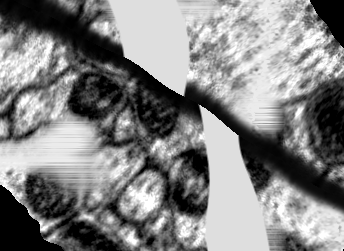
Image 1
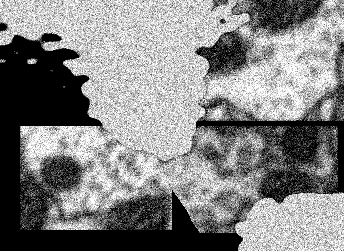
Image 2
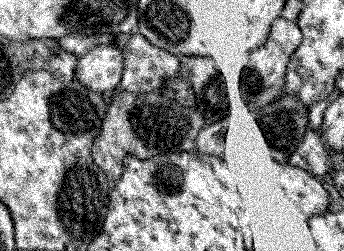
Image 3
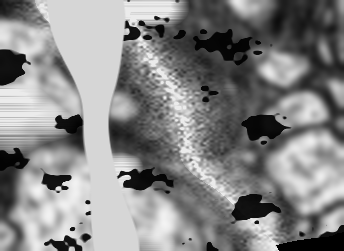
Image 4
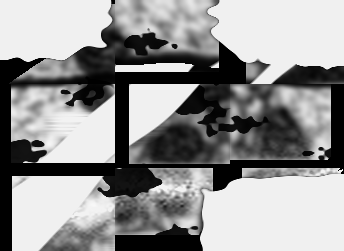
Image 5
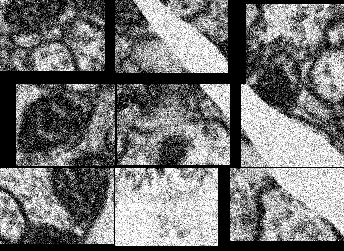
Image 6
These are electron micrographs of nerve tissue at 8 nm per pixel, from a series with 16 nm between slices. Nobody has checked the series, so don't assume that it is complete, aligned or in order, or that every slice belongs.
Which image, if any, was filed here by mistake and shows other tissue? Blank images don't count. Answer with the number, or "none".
4

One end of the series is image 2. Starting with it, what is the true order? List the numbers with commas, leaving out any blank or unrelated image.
2, 3, 5, 1, 6

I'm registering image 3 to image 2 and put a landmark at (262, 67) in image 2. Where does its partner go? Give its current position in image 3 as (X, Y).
(40, 137)

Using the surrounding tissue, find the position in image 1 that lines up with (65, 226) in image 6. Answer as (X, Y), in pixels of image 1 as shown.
(301, 132)

